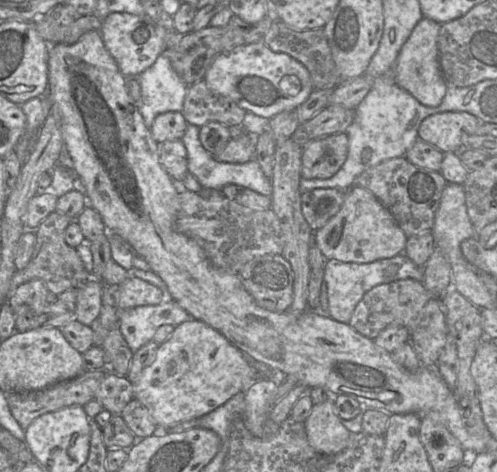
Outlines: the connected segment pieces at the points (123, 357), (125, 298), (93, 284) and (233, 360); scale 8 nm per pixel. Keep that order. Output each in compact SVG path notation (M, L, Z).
M119 325L114 326L107 334L102 343L102 349L104 351L104 367L96 370L104 370L107 373L114 373L118 376L126 377L132 361L133 352L123 338Z
M132 275L117 288L119 311L144 305L159 305L164 301L160 289Z
M91 278L78 287L76 320L90 326L99 316L102 305L103 284L100 279Z
M193 319L174 328L170 337L158 346L155 360L143 370L140 378L132 385L134 398L147 408L158 429L165 429L181 422L198 420L239 392L245 392L260 378L245 353L205 322Z

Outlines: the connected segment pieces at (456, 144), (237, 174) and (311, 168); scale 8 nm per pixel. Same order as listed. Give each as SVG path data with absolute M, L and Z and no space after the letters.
M441 112L426 117L418 129L418 138L442 153L459 152L465 138L475 132L481 120L468 112Z
M187 124L181 140L187 150L188 172L195 176L204 189L221 191L226 185L233 184L250 189L263 196L270 197L272 195L272 181L266 177L255 159L241 164L218 162L201 145L199 131L199 127Z
M337 133L312 140L302 147L301 176L304 179L328 179L346 161L348 136Z

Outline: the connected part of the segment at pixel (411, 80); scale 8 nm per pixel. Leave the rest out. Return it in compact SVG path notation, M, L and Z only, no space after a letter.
M423 17L402 46L393 67L393 77L396 84L427 107L439 106L448 87L439 63L437 40L440 26L441 24Z

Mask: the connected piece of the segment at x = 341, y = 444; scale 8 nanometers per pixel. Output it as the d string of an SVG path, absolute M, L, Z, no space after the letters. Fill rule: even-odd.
M334 397L314 405L304 422L310 446L325 455L334 455L348 445L351 432L335 412Z

